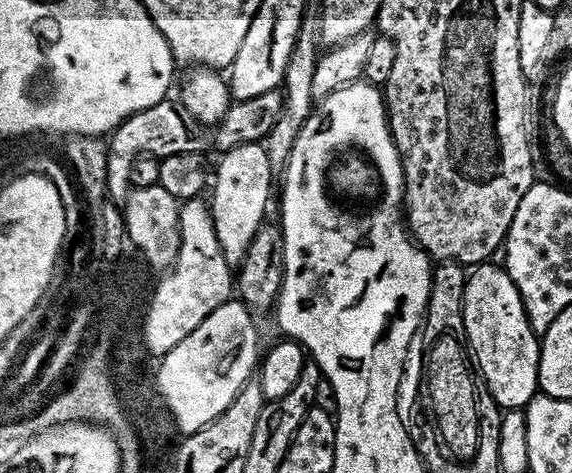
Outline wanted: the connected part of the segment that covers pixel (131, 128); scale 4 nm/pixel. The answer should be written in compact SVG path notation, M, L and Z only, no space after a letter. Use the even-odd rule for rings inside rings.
M166 98L129 117L116 129L112 131L107 144L107 172L106 172L106 193L112 203L121 204L127 199L131 191L131 170L136 158L143 155L152 158L164 158L165 156L200 153L204 151L207 142L208 129L200 124L192 113L185 108L183 102L177 98Z

